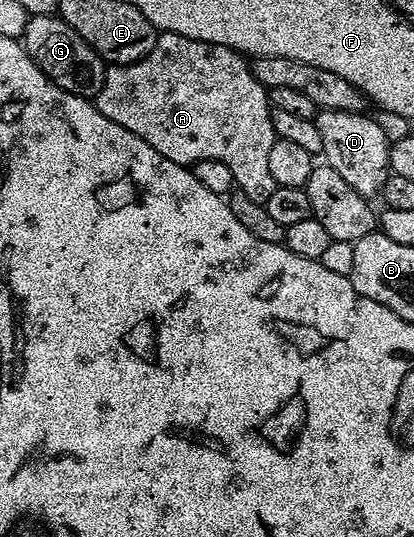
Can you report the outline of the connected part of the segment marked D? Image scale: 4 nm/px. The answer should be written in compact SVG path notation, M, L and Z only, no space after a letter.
M319 110L313 121L316 129L320 129L322 155L329 167L336 169L336 173L356 189L356 193L374 197L379 194L390 171L391 140L386 139L385 129L368 116L366 113L357 115L347 111Z

